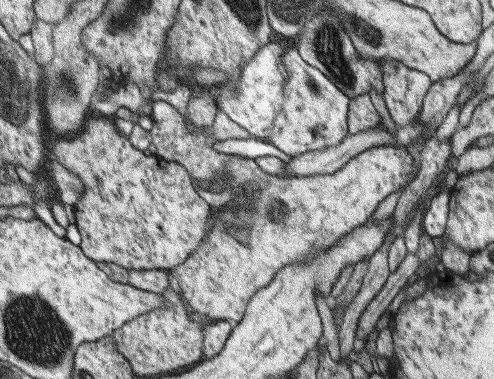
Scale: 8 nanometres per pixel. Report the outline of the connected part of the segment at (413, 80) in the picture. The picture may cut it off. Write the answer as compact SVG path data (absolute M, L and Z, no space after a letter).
M385 59L380 60L380 67L384 84L380 93L393 122L397 126L417 122L424 95L432 83L429 75Z

